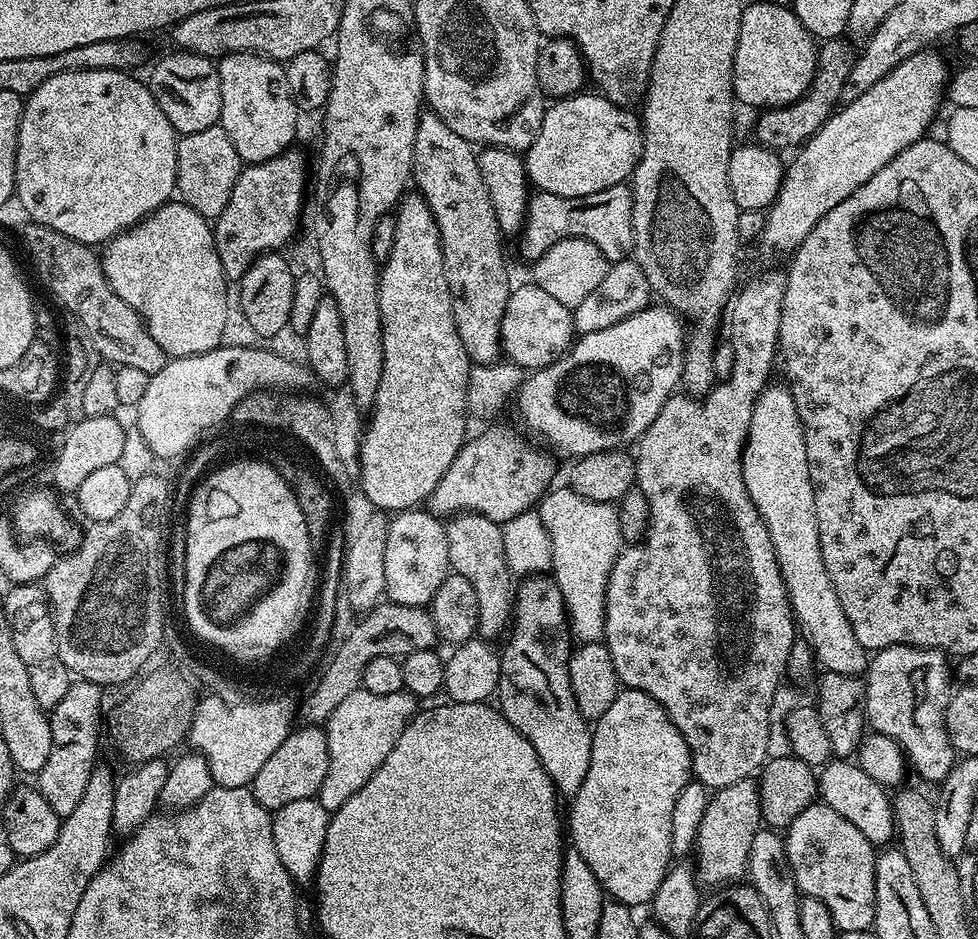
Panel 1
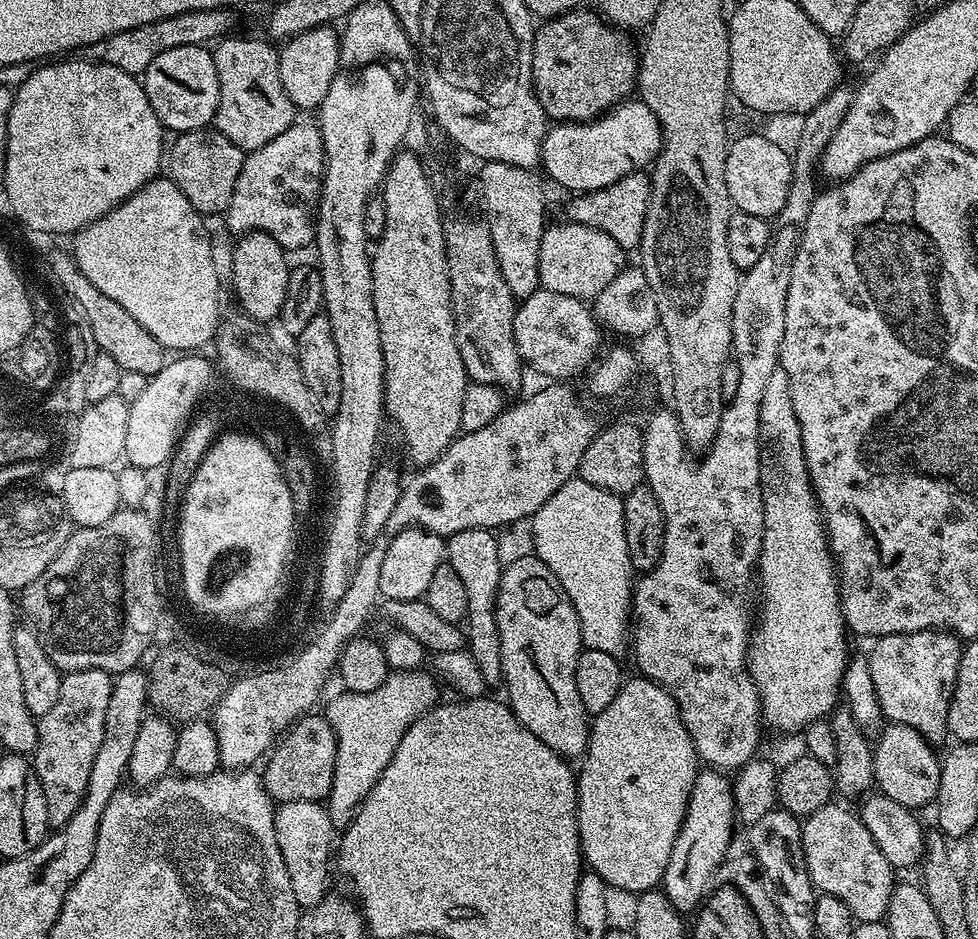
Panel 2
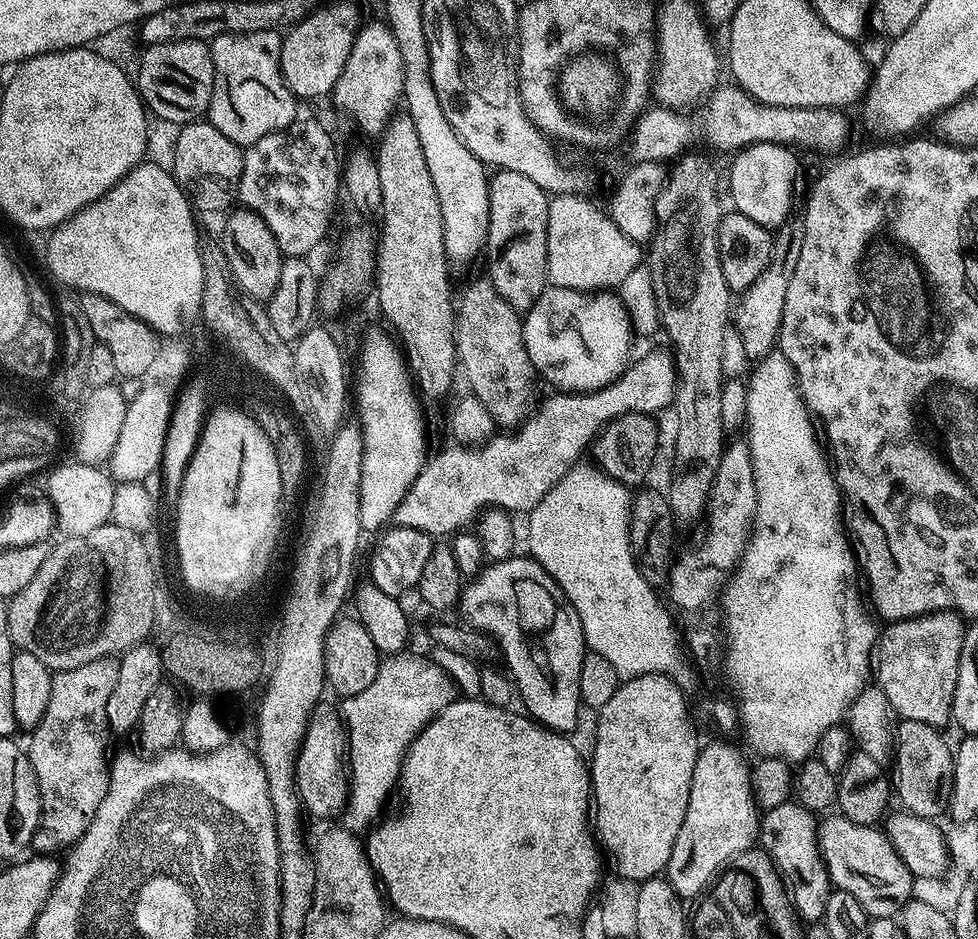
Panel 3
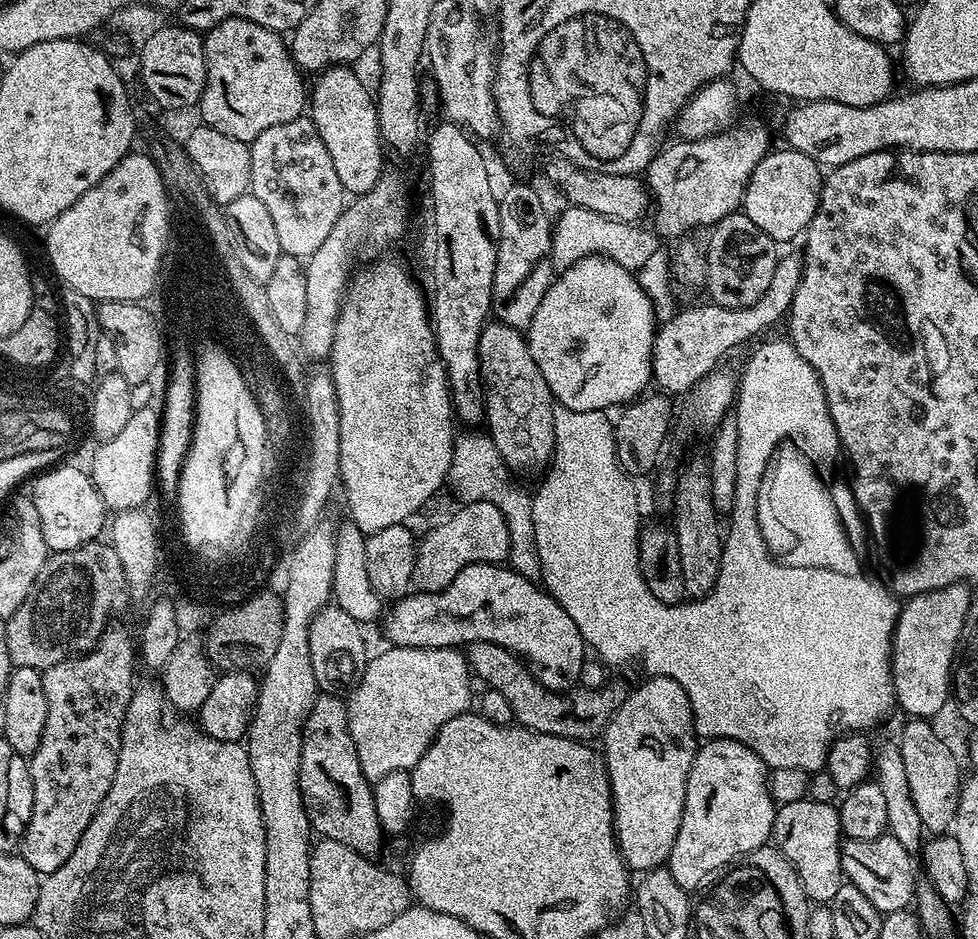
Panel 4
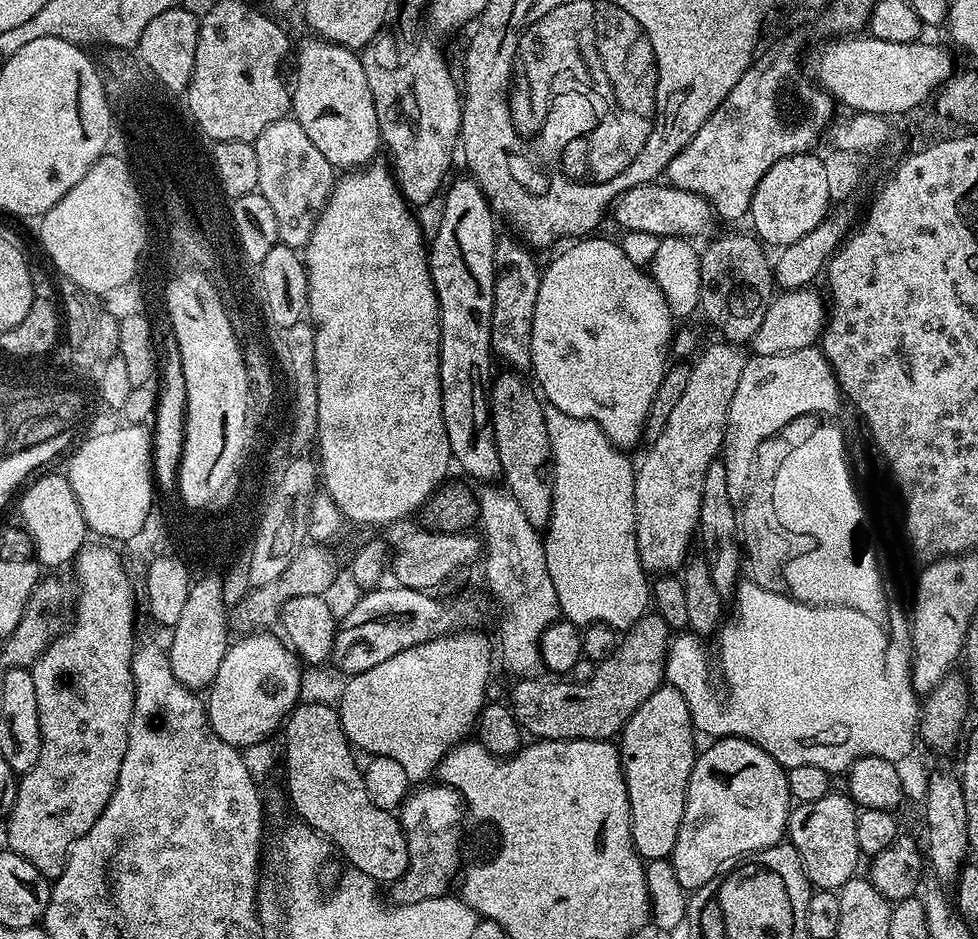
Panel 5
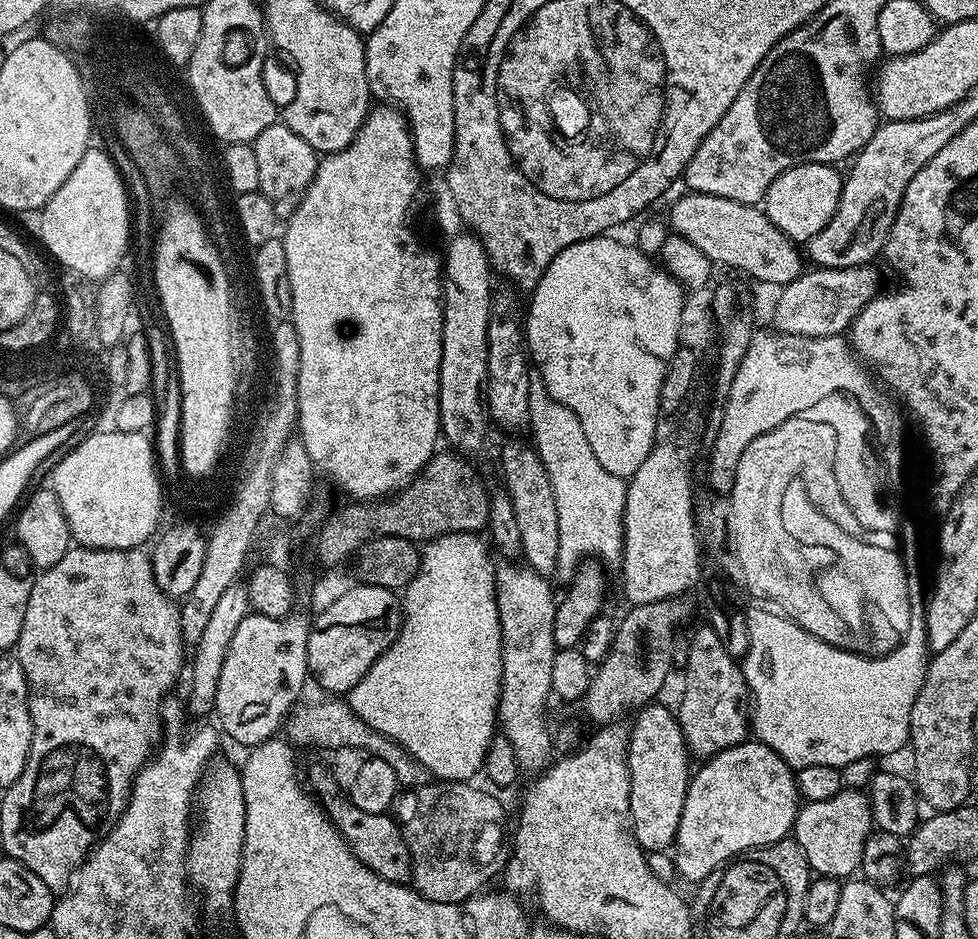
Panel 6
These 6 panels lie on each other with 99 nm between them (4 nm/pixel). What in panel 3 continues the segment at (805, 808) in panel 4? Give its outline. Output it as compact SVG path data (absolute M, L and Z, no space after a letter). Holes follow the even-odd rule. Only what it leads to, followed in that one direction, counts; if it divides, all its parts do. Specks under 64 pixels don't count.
M795 802L767 809L760 817L758 844L775 862L781 878L784 879L788 894L792 898L792 906L801 921L823 921L826 902L834 891L834 885L828 876L824 855L820 853L817 817Z

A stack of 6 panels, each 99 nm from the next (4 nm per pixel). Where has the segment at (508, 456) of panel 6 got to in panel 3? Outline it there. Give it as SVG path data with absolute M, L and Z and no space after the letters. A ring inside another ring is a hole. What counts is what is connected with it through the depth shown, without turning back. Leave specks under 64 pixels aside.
M490 282L476 285L468 294L464 305L459 305L458 319L456 322L456 354L459 363L464 368L464 376L468 379L471 395L477 396L490 410L492 419L497 425L512 430L523 425L533 415L537 407L536 384L538 385L538 373L530 362L530 354L526 350L524 341L524 321L521 313L516 312L503 298L496 293Z

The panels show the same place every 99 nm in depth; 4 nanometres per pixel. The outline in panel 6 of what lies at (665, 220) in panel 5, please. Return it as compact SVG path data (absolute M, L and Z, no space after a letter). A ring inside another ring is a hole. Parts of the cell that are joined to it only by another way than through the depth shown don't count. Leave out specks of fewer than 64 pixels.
M689 191L688 196L676 200L666 215L667 227L675 235L694 242L713 265L725 264L736 272L745 272L764 284L783 286L794 282L806 268L806 260L792 240L774 222L770 222L763 207L734 202L730 198L718 198L710 194Z

